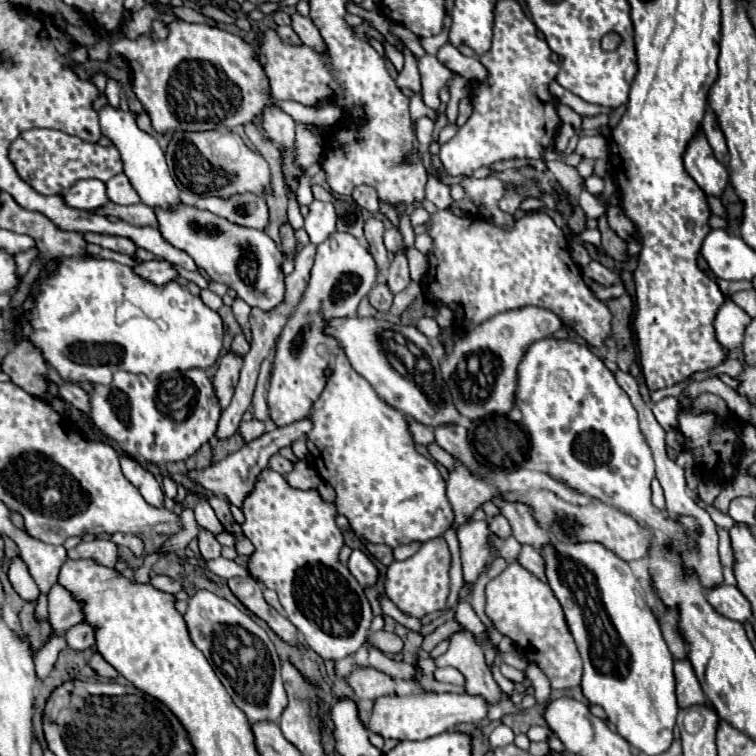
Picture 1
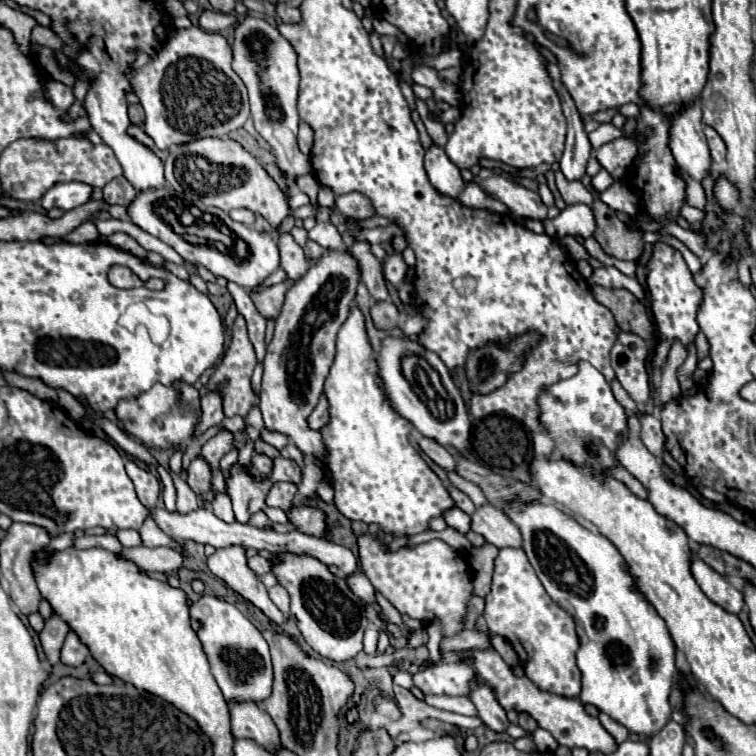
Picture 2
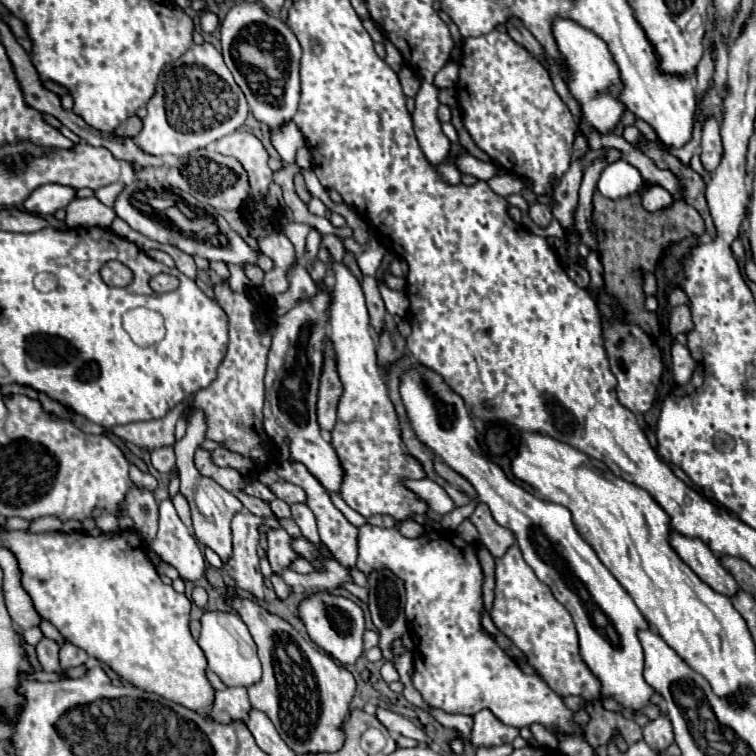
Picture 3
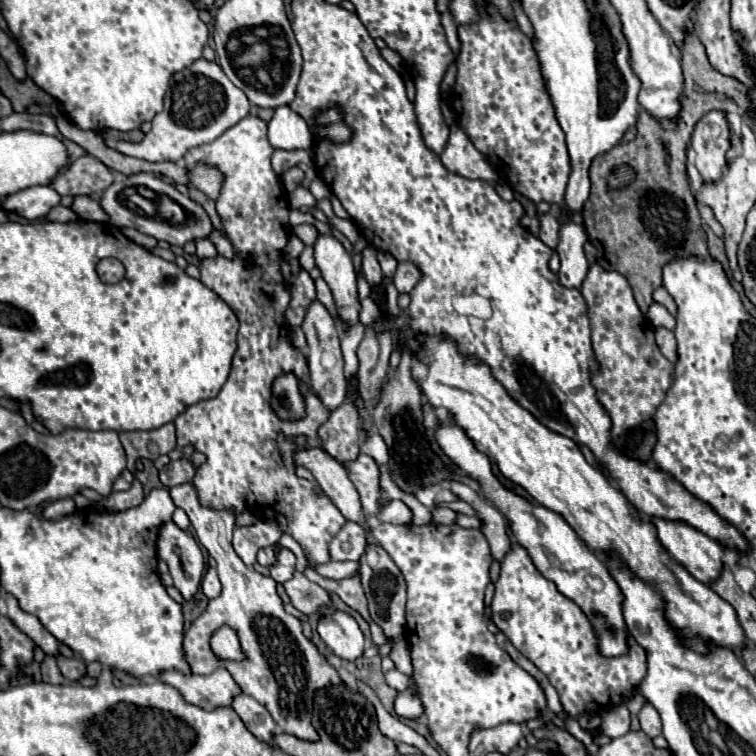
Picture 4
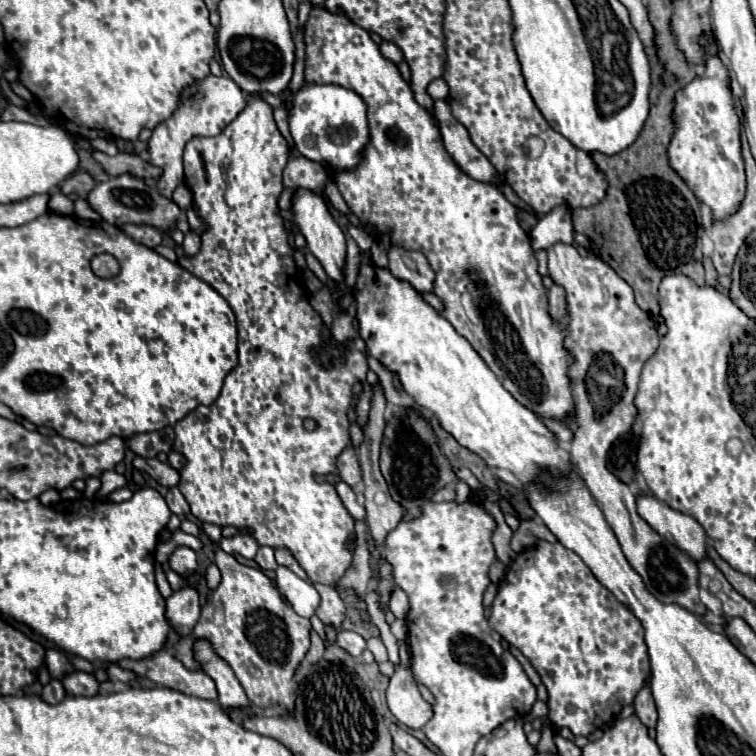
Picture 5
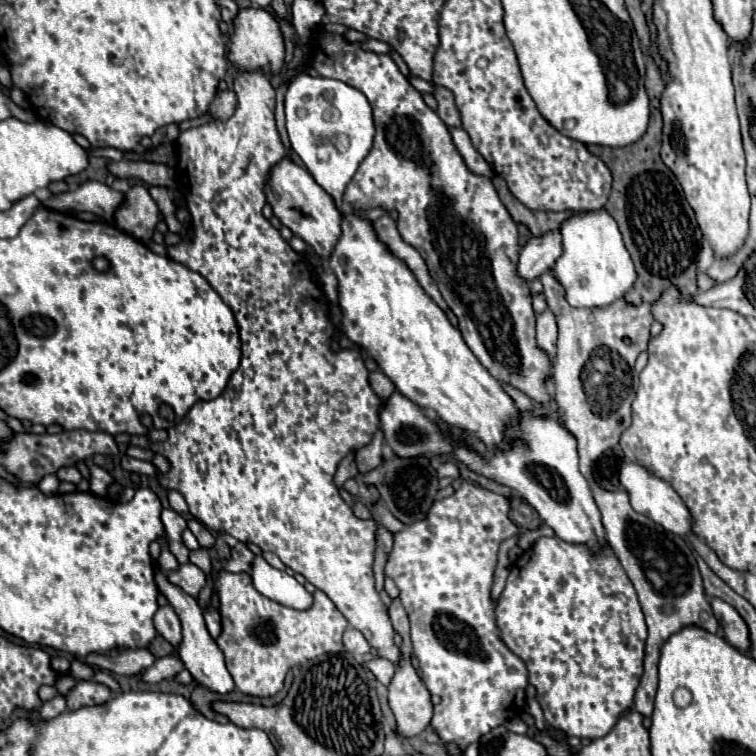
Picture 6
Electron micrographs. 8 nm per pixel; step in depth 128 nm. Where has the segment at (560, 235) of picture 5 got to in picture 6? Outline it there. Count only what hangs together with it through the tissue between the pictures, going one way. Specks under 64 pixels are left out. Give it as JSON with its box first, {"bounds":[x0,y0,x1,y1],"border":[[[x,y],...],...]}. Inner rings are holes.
{"bounds":[516,230,560,282],"border":[[[556,230],[548,232],[542,238],[530,238],[530,242],[520,252],[516,272],[524,282],[532,282],[540,278],[542,272],[548,272],[556,256],[560,256],[560,244],[556,244]]]}

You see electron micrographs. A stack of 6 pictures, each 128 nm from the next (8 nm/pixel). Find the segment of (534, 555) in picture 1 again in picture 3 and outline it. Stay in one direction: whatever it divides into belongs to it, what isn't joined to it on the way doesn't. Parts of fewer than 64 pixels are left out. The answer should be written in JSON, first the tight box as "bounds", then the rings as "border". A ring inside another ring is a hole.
{"bounds":[470,502,516,558],"border":[[[484,502],[476,504],[470,520],[474,522],[474,526],[480,532],[480,542],[488,548],[488,552],[494,558],[500,558],[516,542],[512,532],[508,532],[504,526],[496,524],[496,520],[492,518],[492,514],[488,512],[488,506]]]}

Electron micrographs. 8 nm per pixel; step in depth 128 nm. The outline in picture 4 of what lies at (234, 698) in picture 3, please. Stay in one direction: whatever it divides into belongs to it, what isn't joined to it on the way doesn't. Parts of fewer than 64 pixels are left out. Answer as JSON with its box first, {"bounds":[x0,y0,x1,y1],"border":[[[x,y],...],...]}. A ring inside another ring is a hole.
{"bounds":[160,668,240,708],"border":[[[218,668],[210,676],[198,676],[198,674],[184,674],[180,670],[164,670],[160,674],[160,680],[164,684],[174,686],[182,692],[182,696],[200,708],[216,708],[216,706],[230,706],[232,696],[240,692],[228,670]]]}

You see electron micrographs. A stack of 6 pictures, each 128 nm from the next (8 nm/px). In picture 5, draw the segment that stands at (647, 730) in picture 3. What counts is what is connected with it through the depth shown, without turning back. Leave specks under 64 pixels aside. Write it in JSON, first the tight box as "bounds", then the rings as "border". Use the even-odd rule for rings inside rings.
{"bounds":[634,680,656,728],"border":[[[646,680],[644,688],[636,694],[634,698],[634,710],[636,710],[636,716],[642,720],[644,726],[648,728],[654,728],[656,726],[656,704],[652,700],[652,692],[650,692],[650,680]]]}

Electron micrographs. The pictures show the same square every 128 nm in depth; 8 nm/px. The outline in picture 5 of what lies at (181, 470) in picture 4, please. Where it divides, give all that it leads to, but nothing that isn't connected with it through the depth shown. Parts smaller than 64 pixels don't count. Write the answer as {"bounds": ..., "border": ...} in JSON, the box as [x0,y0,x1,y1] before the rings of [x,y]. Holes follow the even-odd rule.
{"bounds":[134,456,178,486],"border":[[[136,456],[134,460],[134,468],[140,472],[148,472],[158,484],[162,486],[178,486],[178,472],[174,468],[170,468],[168,464],[156,460],[156,458],[140,458]]]}

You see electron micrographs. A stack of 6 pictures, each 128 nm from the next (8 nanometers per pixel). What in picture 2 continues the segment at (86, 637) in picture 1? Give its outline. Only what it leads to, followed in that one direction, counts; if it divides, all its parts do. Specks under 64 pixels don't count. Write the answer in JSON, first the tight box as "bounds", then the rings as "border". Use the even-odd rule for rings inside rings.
{"bounds":[62,632,88,666],"border":[[[74,632],[66,636],[66,642],[62,646],[62,664],[66,666],[82,666],[84,660],[88,658],[88,648],[78,640]]]}

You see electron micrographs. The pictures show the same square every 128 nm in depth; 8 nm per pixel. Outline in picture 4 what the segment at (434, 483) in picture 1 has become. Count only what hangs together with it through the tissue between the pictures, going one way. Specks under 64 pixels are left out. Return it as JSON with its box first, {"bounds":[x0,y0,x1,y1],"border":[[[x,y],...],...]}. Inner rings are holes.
{"bounds":[314,234,380,514],"border":[[[318,234],[318,240],[314,242],[314,260],[334,294],[340,320],[358,322],[360,304],[352,256],[332,234]],[[360,454],[354,462],[348,464],[350,470],[350,480],[354,482],[358,494],[360,494],[360,502],[366,514],[378,514],[380,506],[378,506],[378,464],[374,462],[372,456],[368,454]]]}

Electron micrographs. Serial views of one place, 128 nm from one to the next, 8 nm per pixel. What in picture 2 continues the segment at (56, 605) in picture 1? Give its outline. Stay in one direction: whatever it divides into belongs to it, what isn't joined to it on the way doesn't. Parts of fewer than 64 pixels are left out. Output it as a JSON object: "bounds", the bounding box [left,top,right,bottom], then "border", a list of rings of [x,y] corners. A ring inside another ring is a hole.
{"bounds":[40,616,70,666],"border":[[[52,616],[46,622],[44,630],[40,632],[42,650],[44,650],[44,654],[52,666],[60,662],[60,648],[62,648],[62,642],[64,642],[68,632],[70,632],[68,624],[64,624],[64,620],[60,620],[58,616]]]}

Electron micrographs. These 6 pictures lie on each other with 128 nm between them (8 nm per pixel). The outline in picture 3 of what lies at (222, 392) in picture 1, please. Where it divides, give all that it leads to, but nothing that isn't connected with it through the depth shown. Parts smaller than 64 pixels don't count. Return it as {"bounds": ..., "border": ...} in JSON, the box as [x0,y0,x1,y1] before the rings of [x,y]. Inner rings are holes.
{"bounds":[174,412,244,562],"border":[[[194,412],[192,418],[190,418],[190,422],[188,422],[186,436],[174,444],[176,466],[180,470],[180,494],[190,504],[192,522],[194,522],[194,534],[198,538],[198,542],[204,544],[204,546],[208,546],[208,548],[212,548],[222,558],[222,562],[228,562],[232,558],[232,530],[230,530],[230,522],[232,522],[232,518],[238,512],[244,510],[244,506],[240,504],[240,500],[236,496],[232,496],[230,492],[226,492],[212,478],[200,476],[198,470],[194,468],[192,456],[194,456],[194,452],[200,446],[202,440],[204,440],[204,414],[202,412]]]}

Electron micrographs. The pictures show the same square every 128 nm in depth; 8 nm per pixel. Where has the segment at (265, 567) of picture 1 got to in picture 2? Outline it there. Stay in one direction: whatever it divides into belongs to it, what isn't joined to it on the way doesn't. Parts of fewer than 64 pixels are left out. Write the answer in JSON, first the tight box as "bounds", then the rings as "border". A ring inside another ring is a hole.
{"bounds":[272,506,366,662],"border":[[[292,506],[292,510],[288,512],[288,518],[304,534],[312,534],[312,536],[324,536],[326,534],[324,514],[320,510],[316,510],[316,508]],[[282,554],[282,562],[272,566],[272,572],[290,594],[290,614],[296,618],[296,624],[304,640],[320,656],[334,662],[344,662],[362,652],[362,634],[366,630],[364,602],[350,592],[346,580],[328,572],[328,568],[310,556]]]}

